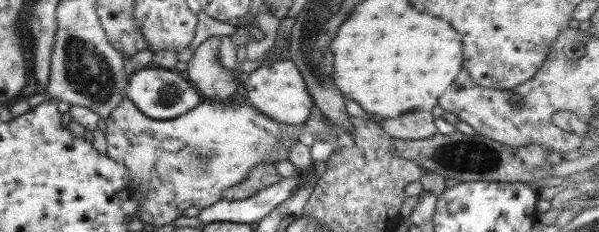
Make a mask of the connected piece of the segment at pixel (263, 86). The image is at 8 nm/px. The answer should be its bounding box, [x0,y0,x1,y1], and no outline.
[242,59,313,127]

